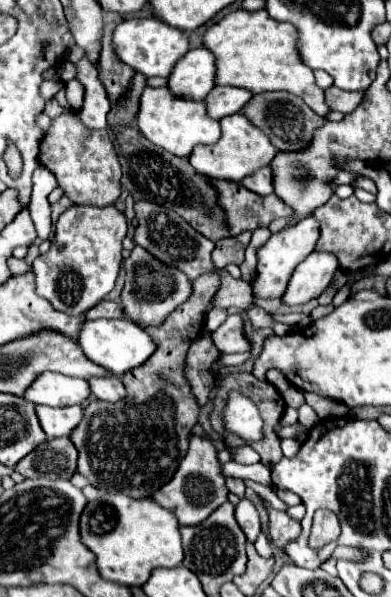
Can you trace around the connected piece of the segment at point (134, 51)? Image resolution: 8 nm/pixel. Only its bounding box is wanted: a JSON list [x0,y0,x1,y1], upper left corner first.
[114,18,190,76]

